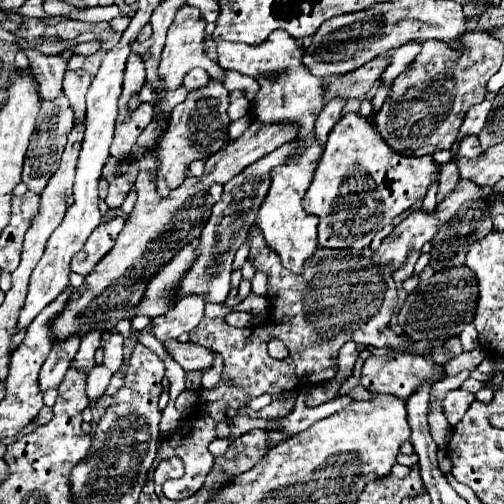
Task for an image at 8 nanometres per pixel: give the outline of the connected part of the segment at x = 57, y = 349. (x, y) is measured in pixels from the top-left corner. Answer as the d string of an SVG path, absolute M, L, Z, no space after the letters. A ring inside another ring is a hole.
M69 337L65 341L57 341L47 357L47 361L43 363L41 371L39 371L39 389L41 393L45 393L47 389L59 387L59 383L63 381L71 359L75 357L77 349L79 349L79 337Z

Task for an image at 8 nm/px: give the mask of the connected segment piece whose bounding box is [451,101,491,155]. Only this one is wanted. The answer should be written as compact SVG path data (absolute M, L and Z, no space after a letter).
M483 101L479 105L473 105L469 111L467 111L467 117L463 121L463 125L459 127L459 137L455 141L455 147L451 147L451 155L457 155L457 149L459 149L459 141L467 135L477 135L483 125L485 125L485 119L489 115L489 109L491 109L491 103L489 101Z

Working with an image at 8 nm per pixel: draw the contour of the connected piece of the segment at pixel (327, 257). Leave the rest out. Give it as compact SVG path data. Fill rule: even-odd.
M459 179L455 183L455 189L447 197L443 197L433 211L425 213L425 209L417 209L409 213L399 225L395 225L395 229L383 239L379 249L365 247L357 251L317 247L315 253L305 261L303 273L299 275L283 269L279 255L263 241L263 233L259 233L259 227L251 227L247 233L247 243L251 247L247 261L257 273L267 273L267 297L271 303L271 317L267 325L237 329L227 325L225 319L203 319L205 298L192 294L183 297L183 301L177 301L175 307L165 315L153 319L153 335L159 341L179 337L181 333L189 333L195 325L199 325L193 331L193 341L225 357L225 371L219 385L213 389L199 389L201 393L195 411L205 415L187 417L173 435L165 437L159 443L153 467L161 459L177 455L183 459L185 467L195 469L195 489L199 489L213 465L213 455L209 453L207 445L217 437L217 423L229 423L245 403L265 393L269 393L273 401L277 401L281 395L303 387L305 379L311 385L333 379L335 371L331 369L331 361L337 359L337 351L347 341L359 341L361 345L373 347L393 347L397 351L403 351L407 345L411 345L411 341L403 341L389 329L389 319L397 303L397 289L391 275L407 261L407 255L413 249L419 249L427 241L431 241L439 227L447 223L461 209L463 203L477 201L481 197L483 191L477 183L469 179ZM271 339L281 339L287 345L289 355L285 359L279 361L269 357L267 343Z

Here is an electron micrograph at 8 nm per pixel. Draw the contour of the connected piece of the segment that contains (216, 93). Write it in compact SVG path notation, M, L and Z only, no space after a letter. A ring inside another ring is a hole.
M209 81L207 87L201 87L197 91L191 91L189 95L203 95L201 99L185 99L179 103L169 121L169 129L163 133L161 141L157 143L155 157L159 157L159 169L157 169L157 193L159 197L167 197L175 187L179 187L185 177L189 175L189 163L193 159L203 159L215 153L217 149L223 147L227 141L227 129L231 119L227 117L227 107L229 107L229 91L223 87L219 81Z

